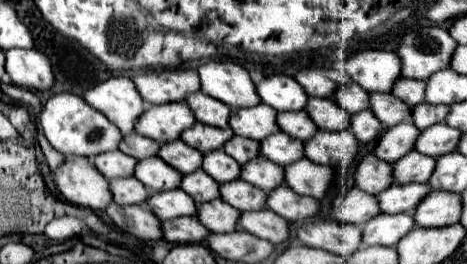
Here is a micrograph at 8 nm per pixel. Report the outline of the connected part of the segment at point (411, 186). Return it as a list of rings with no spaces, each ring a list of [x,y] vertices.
[[[396,183],[384,195],[378,195],[378,203],[384,213],[412,213],[430,191],[432,187],[426,183]]]

